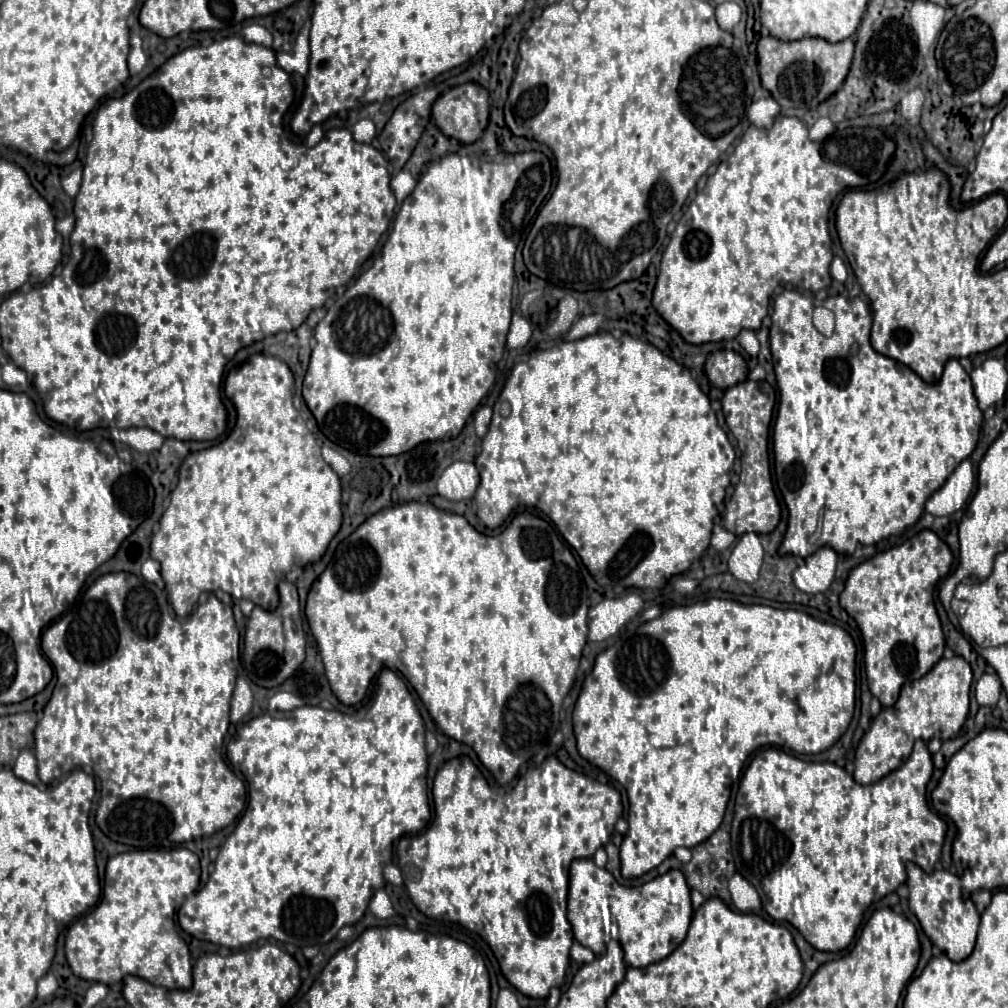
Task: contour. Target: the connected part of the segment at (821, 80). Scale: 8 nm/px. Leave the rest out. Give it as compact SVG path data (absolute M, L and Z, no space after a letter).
M762 36L758 40L758 70L760 70L760 80L762 86L774 96L774 100L784 108L816 108L820 102L824 102L828 96L832 96L848 76L850 64L852 64L852 54L854 54L854 40L842 40L842 42L828 42L824 38L802 38L802 40L792 40L792 42L782 42L772 36Z

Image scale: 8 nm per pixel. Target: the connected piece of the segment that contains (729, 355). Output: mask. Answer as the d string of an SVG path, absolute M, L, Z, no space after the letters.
M720 350L706 358L704 372L708 380L718 388L730 388L738 382L744 382L748 378L748 366L744 358L734 350Z

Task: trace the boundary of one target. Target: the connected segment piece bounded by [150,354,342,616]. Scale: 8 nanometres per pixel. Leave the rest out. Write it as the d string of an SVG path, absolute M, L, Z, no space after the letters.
M256 354L250 358L250 362L244 362L240 368L228 372L226 382L224 382L224 394L226 398L232 400L232 404L236 406L236 426L232 428L232 432L228 434L226 440L222 440L216 446L210 446L206 450L198 450L192 452L184 458L180 472L178 472L178 484L172 490L170 496L170 506L164 510L162 518L160 518L160 528L154 532L152 536L152 548L150 548L150 556L154 560L160 562L160 574L166 582L166 590L170 594L170 602L174 606L174 612L178 616L188 616L198 600L198 594L202 592L214 592L214 590L226 590L232 598L240 600L242 596L246 600L252 600L256 606L262 606L266 610L274 610L278 606L278 580L290 572L292 564L302 564L306 566L308 562L316 562L322 558L322 554L326 552L330 540L334 538L334 534L340 530L342 524L342 504L340 504L340 478L338 474L324 462L322 458L321 446L322 439L318 437L317 423L310 411L305 410L306 414L301 414L295 406L292 406L292 372L288 368L286 362L274 358L274 356L262 356Z

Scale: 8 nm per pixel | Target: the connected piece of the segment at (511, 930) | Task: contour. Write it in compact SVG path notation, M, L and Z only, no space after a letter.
M466 756L462 758L452 758L448 760L436 774L434 778L434 788L432 788L432 798L434 798L434 822L420 834L410 834L402 836L396 852L398 852L398 866L404 876L404 884L408 888L408 894L416 908L424 912L428 918L440 918L440 920L450 920L450 922L460 922L468 930L480 934L492 948L496 960L500 962L502 974L508 978L512 986L516 986L522 994L530 998L546 998L552 986L562 986L564 974L570 962L570 946L574 942L572 926L566 918L566 898L568 898L568 868L570 862L576 858L590 858L594 852L604 846L614 832L614 824L618 816L622 814L622 804L620 804L620 792L610 786L610 784L600 784L594 778L588 778L584 774L578 774L570 768L566 768L556 756L546 758L538 768L530 768L526 774L518 778L512 790L508 792L496 792L490 788L488 780L482 776L480 768Z

